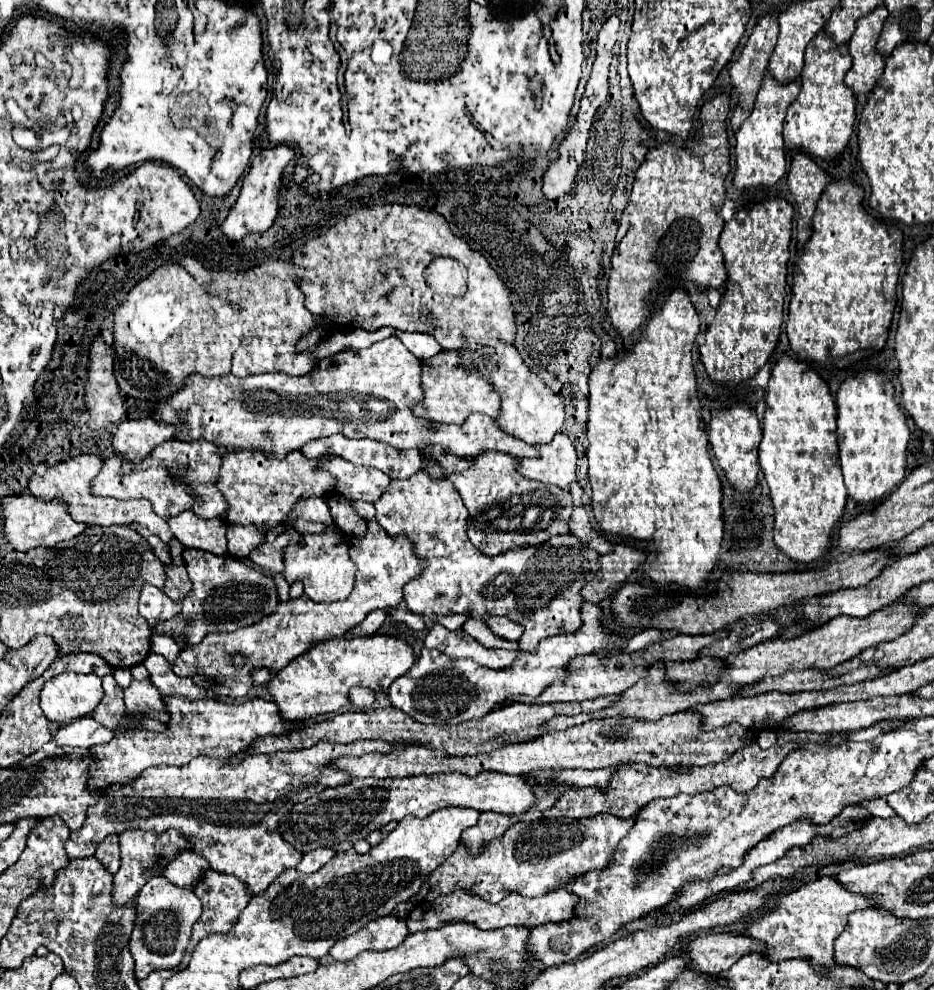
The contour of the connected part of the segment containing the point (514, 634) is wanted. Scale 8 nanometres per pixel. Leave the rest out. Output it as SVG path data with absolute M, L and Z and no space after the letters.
M488 616L486 622L488 622L488 626L490 626L498 636L502 636L502 638L506 638L506 640L518 640L518 638L522 636L522 632L524 632L524 628L522 628L520 624L514 624L512 620L502 618L502 616Z

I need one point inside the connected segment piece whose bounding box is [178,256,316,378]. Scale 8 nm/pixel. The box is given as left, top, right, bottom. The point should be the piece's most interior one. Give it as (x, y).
(269, 294)

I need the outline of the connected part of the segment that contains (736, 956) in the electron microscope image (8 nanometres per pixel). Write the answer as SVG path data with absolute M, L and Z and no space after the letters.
M700 934L688 944L688 956L690 960L686 962L690 970L702 972L702 974L720 974L728 970L736 960L740 960L746 954L760 952L764 946L758 940L748 940L748 936L736 936L736 934Z

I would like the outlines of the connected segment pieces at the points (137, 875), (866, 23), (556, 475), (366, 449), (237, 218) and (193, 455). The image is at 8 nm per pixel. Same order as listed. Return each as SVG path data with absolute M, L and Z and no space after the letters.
M174 828L156 834L156 832L142 832L142 830L128 830L120 834L120 852L122 852L122 864L120 870L114 874L112 880L112 902L116 906L124 906L130 904L136 894L140 892L140 888L144 886L144 882L148 882L152 876L160 876L162 868L166 864L170 864L180 852L192 850L190 846L190 838Z
M886 6L874 8L868 16L858 20L856 32L848 42L854 64L846 74L846 84L856 94L868 94L884 72L884 56L876 50L876 42L880 38L886 18Z
M556 434L552 444L536 446L536 448L540 448L540 456L538 458L522 458L520 460L520 472L532 480L556 484L556 486L562 486L564 490L568 490L570 484L576 482L576 460L578 460L572 440L566 434Z
M334 434L334 436L328 436L328 438L318 438L318 440L310 440L308 444L304 444L300 448L300 452L306 456L306 458L322 458L326 454L332 454L332 456L340 456L344 460L350 460L352 464L360 464L360 466L372 466L372 468L378 468L382 470L384 474L388 474L390 478L408 478L412 474L416 474L420 468L424 468L424 462L420 458L420 452L416 450L398 450L398 448L392 448L388 444L382 444L382 442L376 442L376 440L370 440L370 438L364 438L364 440L352 440L352 438L344 438L342 434Z
M284 144L264 148L260 154L254 156L248 174L244 176L240 196L238 196L236 204L232 206L226 222L220 228L226 238L242 240L250 232L266 232L272 226L272 222L278 216L278 198L280 198L280 190L282 190L282 174L294 156L296 156L296 152Z
M204 438L198 440L168 440L160 446L156 446L144 460L142 464L136 466L136 470L146 470L152 466L162 466L166 470L170 470L180 482L186 484L186 492L194 498L192 504L192 512L204 520L210 518L220 518L222 514L228 510L228 502L224 500L224 496L220 494L216 480L220 478L220 466L222 466L222 454L224 450L218 448L214 442L208 442Z

